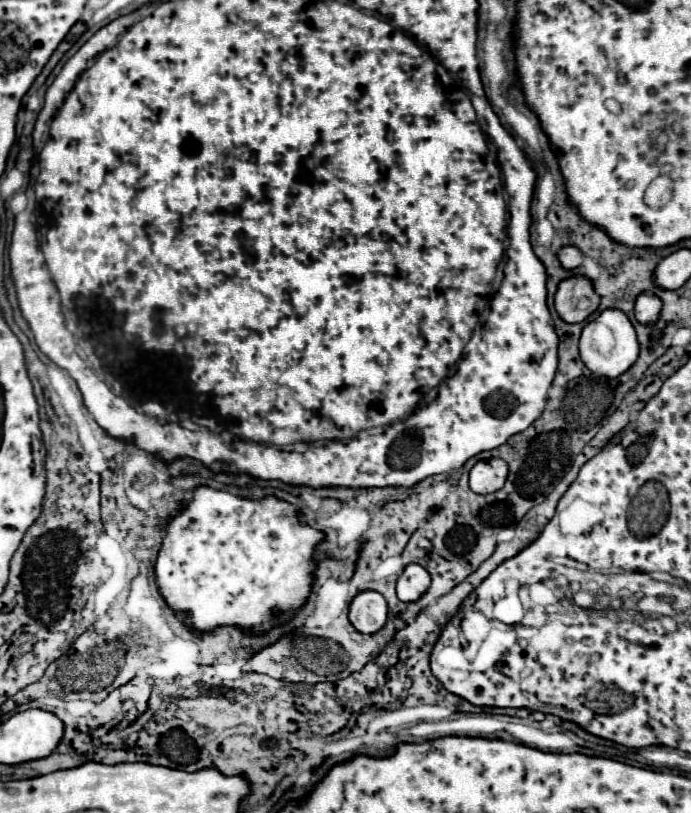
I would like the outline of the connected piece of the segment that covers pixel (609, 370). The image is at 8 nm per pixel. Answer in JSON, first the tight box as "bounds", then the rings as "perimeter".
{"bounds":[580,308,640,378],"perimeter":[[[608,308],[600,312],[592,322],[584,326],[582,336],[580,336],[582,362],[586,364],[588,370],[592,370],[598,376],[616,378],[624,374],[636,362],[638,350],[640,346],[638,346],[638,338],[636,338],[632,322],[628,320],[628,316],[622,310],[616,310],[616,308]]]}

